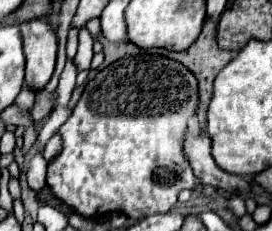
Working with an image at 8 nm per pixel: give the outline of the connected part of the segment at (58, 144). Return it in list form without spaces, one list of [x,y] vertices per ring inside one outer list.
[[[54,134],[54,136],[48,140],[48,144],[44,146],[44,158],[50,162],[50,160],[60,152],[60,148],[62,148],[62,138],[60,138],[58,134]]]

